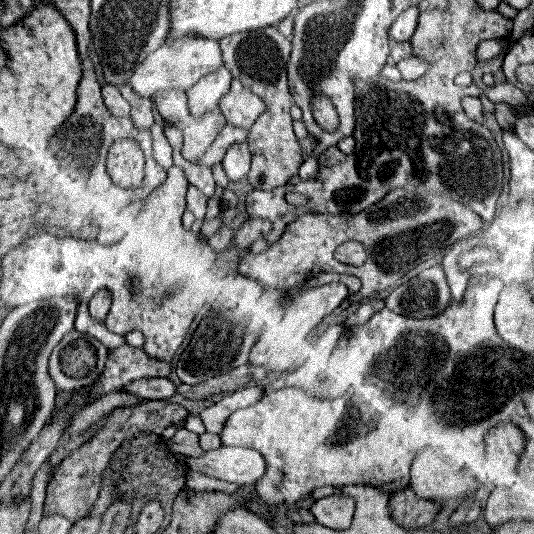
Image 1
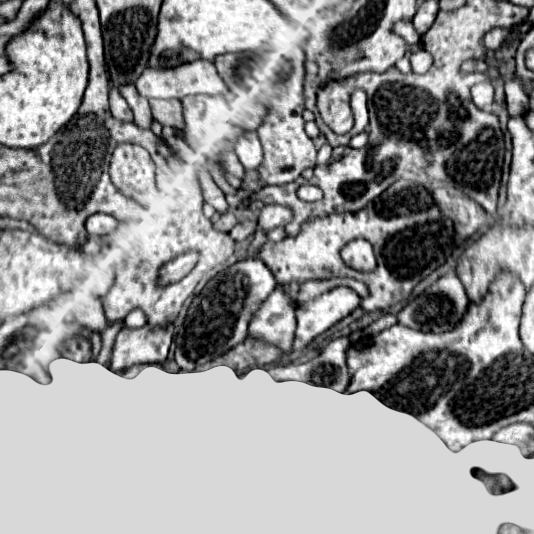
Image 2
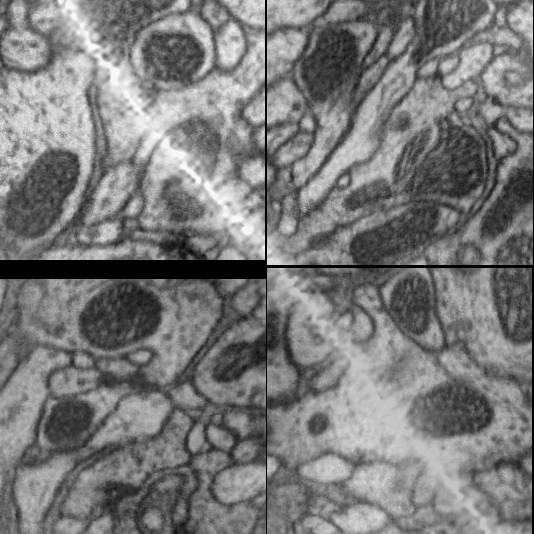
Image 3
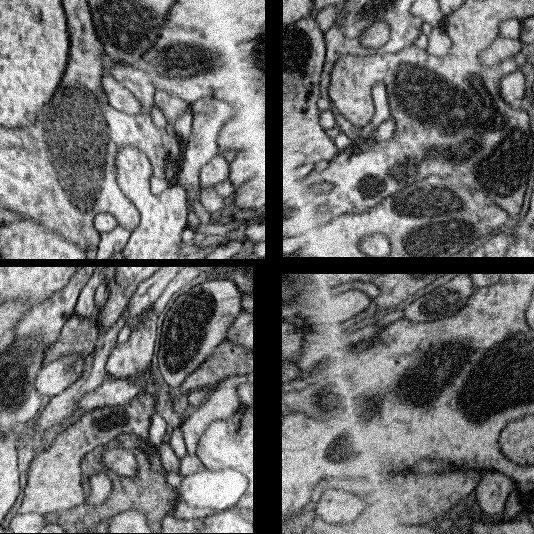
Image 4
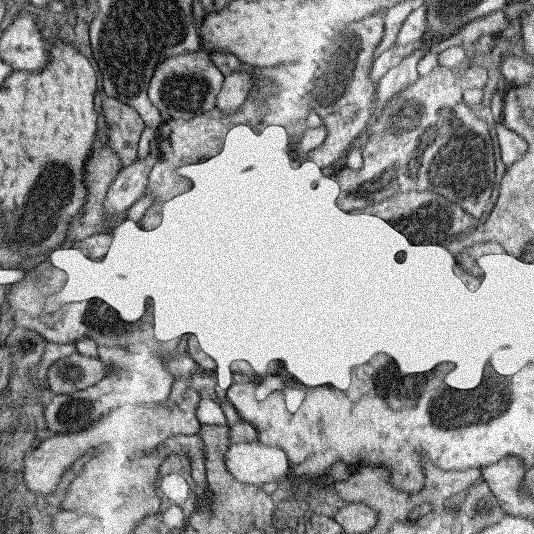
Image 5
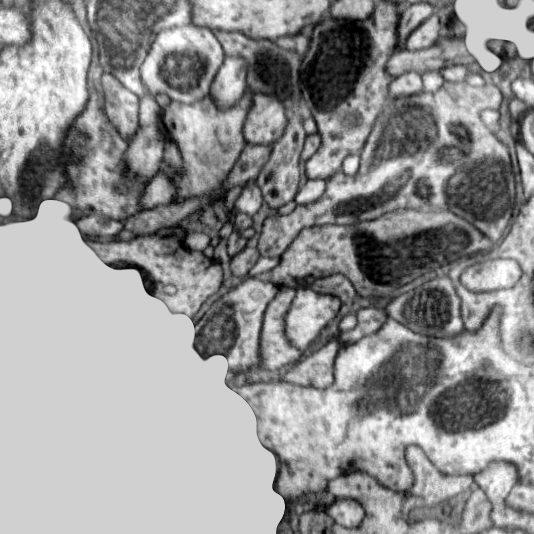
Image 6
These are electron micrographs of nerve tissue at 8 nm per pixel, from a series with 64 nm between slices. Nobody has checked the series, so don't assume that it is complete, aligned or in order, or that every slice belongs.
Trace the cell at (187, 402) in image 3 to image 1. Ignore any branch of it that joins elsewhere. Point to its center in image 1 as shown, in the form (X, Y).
(156, 389)

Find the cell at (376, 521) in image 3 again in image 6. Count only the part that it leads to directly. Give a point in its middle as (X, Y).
(348, 513)

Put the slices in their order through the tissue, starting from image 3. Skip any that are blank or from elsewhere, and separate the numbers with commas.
3, 5, 6, 1, 2, 4

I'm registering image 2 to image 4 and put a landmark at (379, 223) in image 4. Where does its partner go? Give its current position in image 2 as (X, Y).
(362, 230)

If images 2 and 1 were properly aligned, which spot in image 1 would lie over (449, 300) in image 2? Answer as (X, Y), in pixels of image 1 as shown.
(431, 288)

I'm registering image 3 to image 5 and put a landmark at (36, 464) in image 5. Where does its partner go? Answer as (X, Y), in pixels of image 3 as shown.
(28, 473)

